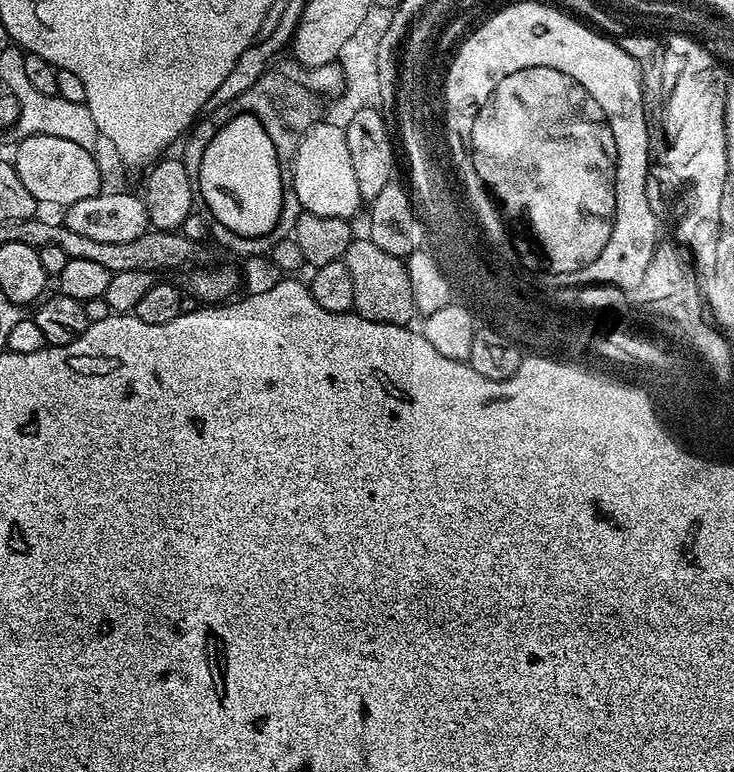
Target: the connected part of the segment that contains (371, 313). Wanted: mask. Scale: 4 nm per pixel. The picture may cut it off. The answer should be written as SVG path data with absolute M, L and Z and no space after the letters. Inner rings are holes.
M367 238L353 239L351 246L346 250L343 259L346 270L350 270L350 279L354 282L354 312L355 315L382 322L383 324L403 324L411 325L412 319L417 319L416 303L414 302L414 286L410 286L410 274L407 263L401 257L394 254L386 254L374 242Z

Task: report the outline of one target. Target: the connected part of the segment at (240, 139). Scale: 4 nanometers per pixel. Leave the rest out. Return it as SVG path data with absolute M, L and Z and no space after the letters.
M241 112L239 116L234 116L226 123L219 125L215 129L216 133L212 136L212 141L204 148L204 153L200 156L200 176L198 172L198 192L204 196L208 196L208 208L211 219L215 221L221 228L229 228L234 230L234 234L242 234L243 236L267 236L278 227L280 221L280 211L284 208L284 188L286 192L286 180L280 177L280 168L282 161L278 158L274 142L270 142L270 134L266 134L264 124L260 121L259 116L251 116L248 112Z

